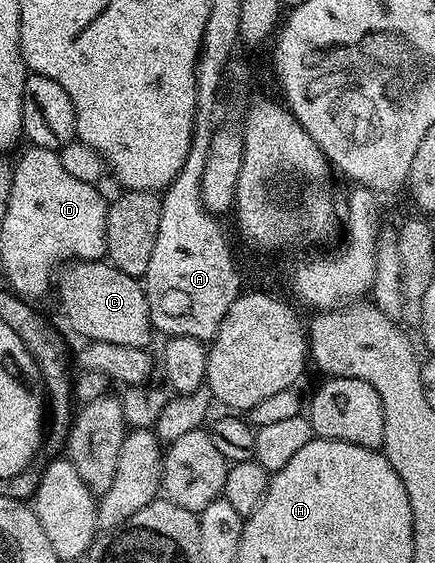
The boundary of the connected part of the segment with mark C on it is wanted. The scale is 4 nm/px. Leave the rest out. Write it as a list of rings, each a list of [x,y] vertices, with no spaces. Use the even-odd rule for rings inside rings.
[[[75,260],[62,267],[57,290],[58,286],[63,314],[68,324],[80,334],[80,339],[129,344],[129,348],[150,347],[151,313],[147,307],[147,291],[140,279],[131,278],[106,260]]]

